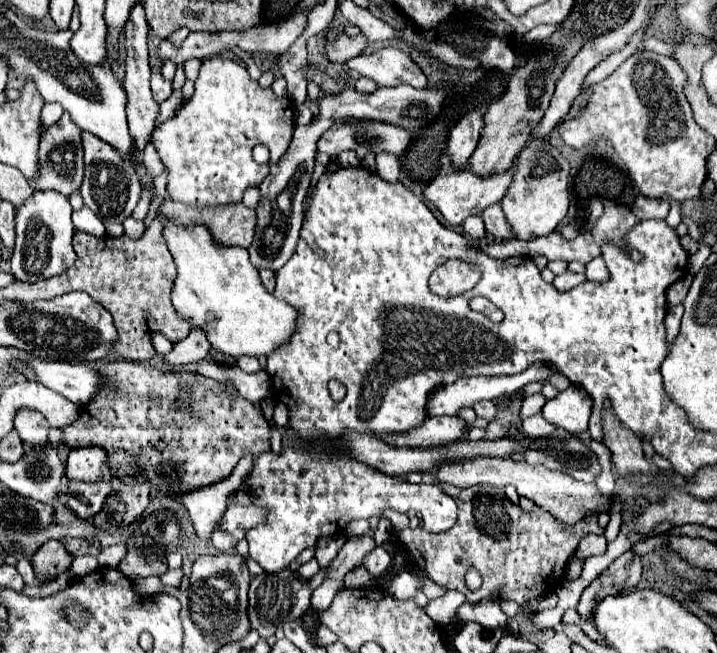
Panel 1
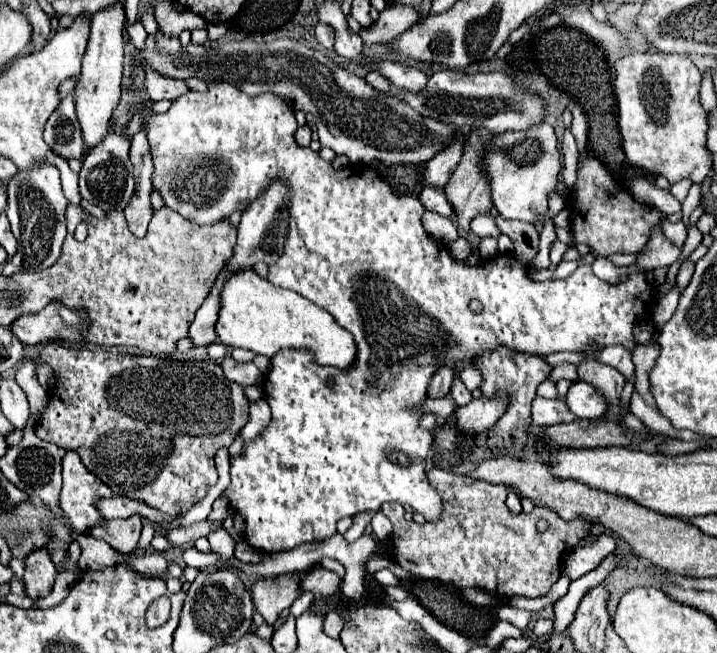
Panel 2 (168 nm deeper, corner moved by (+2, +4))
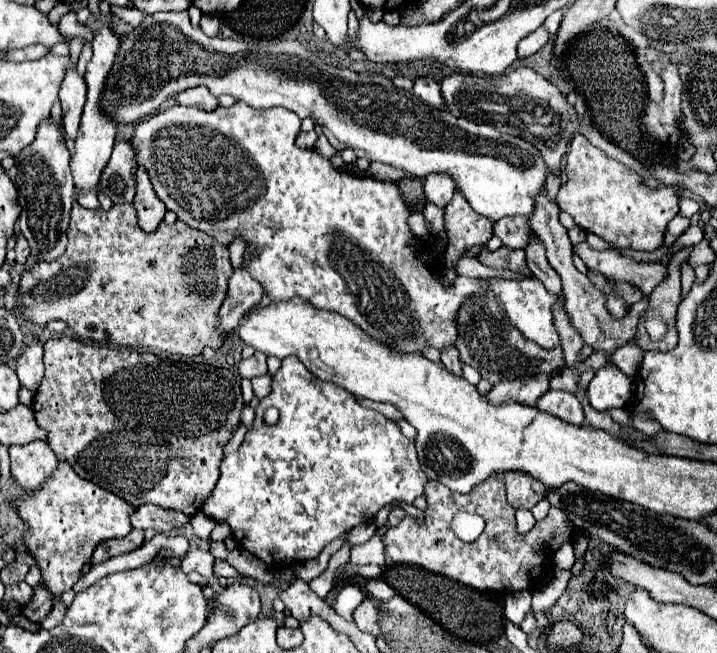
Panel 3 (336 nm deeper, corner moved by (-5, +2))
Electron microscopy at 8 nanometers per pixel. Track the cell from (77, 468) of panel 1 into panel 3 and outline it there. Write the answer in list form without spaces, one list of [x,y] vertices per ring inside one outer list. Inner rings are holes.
[[[60,460],[56,472],[50,476],[50,480],[46,480],[46,484],[40,490],[30,492],[28,496],[16,500],[16,510],[24,520],[24,524],[28,526],[28,532],[24,532],[28,552],[38,560],[38,566],[42,570],[42,580],[46,582],[46,586],[58,596],[70,590],[78,582],[78,574],[82,566],[92,558],[92,552],[98,546],[98,542],[110,538],[122,538],[132,530],[128,516],[134,508],[116,494],[80,478],[66,460]]]

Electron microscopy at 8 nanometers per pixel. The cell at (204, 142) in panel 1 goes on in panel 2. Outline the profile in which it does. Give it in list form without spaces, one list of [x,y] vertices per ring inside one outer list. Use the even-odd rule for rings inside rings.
[[[211,82],[209,90],[205,94],[191,90],[189,94],[177,98],[167,112],[153,114],[153,116],[147,118],[147,140],[149,140],[149,152],[151,152],[153,168],[155,168],[153,176],[151,176],[153,190],[157,190],[161,194],[161,198],[163,198],[163,202],[165,202],[167,208],[179,212],[189,222],[195,222],[195,224],[201,224],[201,226],[203,224],[211,226],[211,224],[215,224],[215,222],[219,222],[223,218],[229,218],[235,210],[245,212],[245,208],[249,204],[243,204],[243,202],[253,202],[259,194],[263,194],[269,188],[269,184],[273,180],[283,180],[287,186],[293,188],[293,204],[289,204],[289,218],[291,220],[289,220],[289,232],[287,232],[285,248],[283,248],[283,254],[279,256],[279,260],[269,266],[267,280],[273,286],[289,288],[289,290],[301,294],[303,298],[311,300],[319,308],[323,308],[329,314],[333,314],[333,318],[337,320],[337,324],[341,324],[345,330],[349,330],[353,334],[355,342],[357,342],[359,360],[347,372],[341,372],[341,370],[331,368],[331,366],[317,366],[313,362],[313,356],[307,350],[289,350],[289,348],[285,348],[285,350],[279,350],[271,358],[271,370],[269,370],[269,374],[265,378],[265,400],[267,400],[267,404],[271,406],[271,412],[273,412],[271,424],[255,440],[247,442],[243,446],[241,454],[229,458],[229,462],[231,462],[231,484],[223,492],[225,498],[231,498],[231,508],[235,512],[239,512],[243,516],[243,520],[245,520],[245,538],[247,538],[247,542],[255,550],[259,550],[259,552],[279,552],[279,550],[291,550],[291,548],[295,548],[299,544],[305,544],[305,542],[321,542],[321,540],[331,538],[335,534],[335,524],[341,518],[355,516],[359,512],[369,512],[369,510],[379,512],[381,504],[385,504],[385,502],[409,504],[415,512],[423,514],[427,522],[435,522],[441,516],[441,498],[429,486],[429,480],[425,476],[427,462],[433,456],[433,452],[431,452],[431,432],[425,430],[425,428],[421,428],[417,424],[423,414],[415,410],[423,402],[423,398],[427,396],[427,384],[429,384],[433,372],[439,366],[443,366],[443,364],[455,368],[455,364],[459,366],[463,360],[471,360],[479,352],[493,350],[495,346],[507,346],[507,348],[513,348],[517,352],[527,352],[527,354],[537,354],[537,356],[549,356],[553,352],[565,352],[565,350],[569,350],[569,352],[583,352],[587,348],[587,342],[597,342],[599,348],[605,348],[605,346],[611,346],[611,344],[623,344],[629,350],[633,350],[635,348],[633,326],[635,326],[637,318],[643,320],[645,314],[651,313],[656,299],[653,286],[645,280],[645,272],[655,270],[659,266],[671,266],[679,258],[679,254],[681,254],[681,248],[673,246],[673,242],[669,242],[663,236],[661,228],[655,226],[649,244],[645,246],[645,250],[639,254],[639,258],[635,262],[639,266],[639,270],[635,274],[631,274],[623,284],[617,284],[617,286],[599,280],[591,272],[591,266],[585,266],[585,264],[579,266],[571,276],[567,276],[563,280],[547,280],[547,282],[533,282],[527,276],[527,266],[523,266],[521,262],[517,262],[515,258],[509,258],[509,256],[491,258],[491,266],[485,266],[483,262],[479,266],[463,266],[449,252],[445,252],[441,244],[437,248],[437,240],[435,238],[427,236],[427,232],[421,226],[421,214],[425,212],[425,208],[421,208],[421,202],[417,198],[413,198],[413,196],[397,196],[389,188],[389,184],[379,178],[379,174],[371,166],[349,164],[347,168],[335,170],[331,164],[327,164],[311,148],[297,146],[295,138],[293,138],[295,130],[297,130],[295,114],[285,104],[283,98],[277,98],[275,94],[263,94],[263,96],[249,98],[247,94],[243,94],[241,90],[237,90],[237,86],[227,84],[227,82]],[[179,178],[189,178],[193,184],[173,184]],[[475,298],[485,308],[481,314],[475,314],[475,312],[469,310],[469,302],[475,300]],[[637,302],[639,302],[639,314],[637,314]],[[329,380],[333,380],[335,384],[329,386]],[[397,452],[405,454],[409,458],[407,466],[397,464],[397,462],[393,462],[389,458],[391,454],[397,454]]]

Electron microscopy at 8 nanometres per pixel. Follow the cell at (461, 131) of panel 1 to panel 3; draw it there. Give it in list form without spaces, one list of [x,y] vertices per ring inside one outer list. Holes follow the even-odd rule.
[[[428,174],[424,178],[424,194],[428,202],[434,202],[440,208],[444,208],[452,200],[454,188],[456,184],[448,174]]]

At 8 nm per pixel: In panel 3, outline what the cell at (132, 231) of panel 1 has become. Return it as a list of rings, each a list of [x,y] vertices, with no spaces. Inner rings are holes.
[[[138,168],[136,182],[138,182],[138,188],[136,188],[136,196],[134,196],[134,208],[138,212],[138,226],[150,234],[162,222],[162,218],[166,214],[166,206],[154,194],[148,172],[144,168]]]

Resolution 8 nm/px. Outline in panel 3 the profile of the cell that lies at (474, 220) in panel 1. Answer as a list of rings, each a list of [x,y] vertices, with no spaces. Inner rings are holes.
[[[506,216],[504,220],[494,222],[492,234],[502,240],[508,248],[524,248],[528,244],[530,224],[526,216]]]

